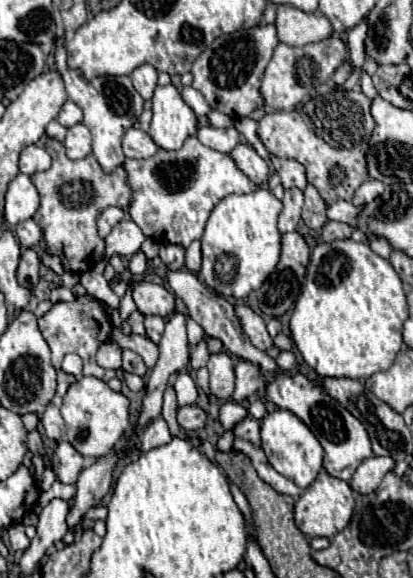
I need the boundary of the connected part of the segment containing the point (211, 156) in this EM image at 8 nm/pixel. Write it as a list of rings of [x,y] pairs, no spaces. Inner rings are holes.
[[[189,137],[179,151],[159,149],[149,159],[125,159],[123,167],[129,173],[129,185],[133,189],[131,219],[141,227],[145,237],[181,247],[203,235],[211,209],[223,197],[231,193],[253,193],[257,189],[227,153],[205,147],[197,137]]]

